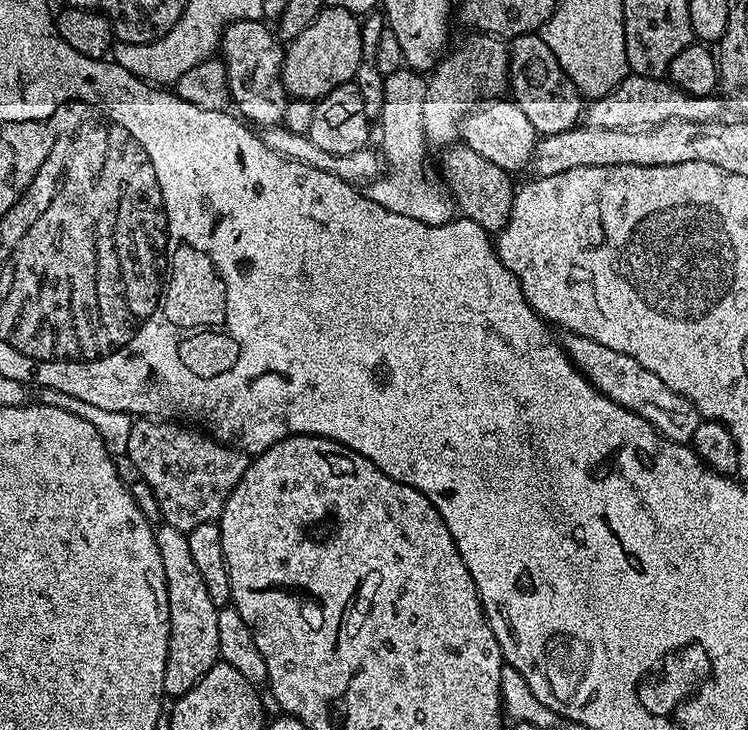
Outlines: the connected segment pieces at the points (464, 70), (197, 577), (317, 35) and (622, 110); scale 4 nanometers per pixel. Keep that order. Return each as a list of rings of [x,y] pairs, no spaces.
[[[476,34],[461,48],[453,47],[427,77],[426,100],[423,102],[423,125],[429,145],[447,146],[461,139],[462,125],[469,112],[481,102],[499,97],[509,87],[509,45],[501,37]]]
[[[161,523],[155,529],[158,542],[158,554],[162,554],[162,574],[166,574],[166,598],[170,606],[170,638],[168,639],[168,653],[166,654],[166,678],[164,679],[164,695],[175,698],[186,694],[220,660],[218,646],[218,614],[220,609],[210,602],[210,594],[206,591],[206,582],[202,582],[202,573],[198,570],[193,556],[190,554],[188,533],[174,530],[174,526]]]
[[[323,7],[318,18],[287,45],[284,53],[284,89],[289,97],[317,101],[338,86],[349,83],[362,58],[361,21],[341,8]]]
[[[629,74],[613,92],[593,99],[587,105],[586,120],[591,127],[606,130],[654,128],[657,124],[665,124],[671,120],[710,124],[723,117],[720,115],[723,114],[725,105],[716,99],[715,95],[691,96],[688,92],[681,92],[664,78],[655,80]]]

